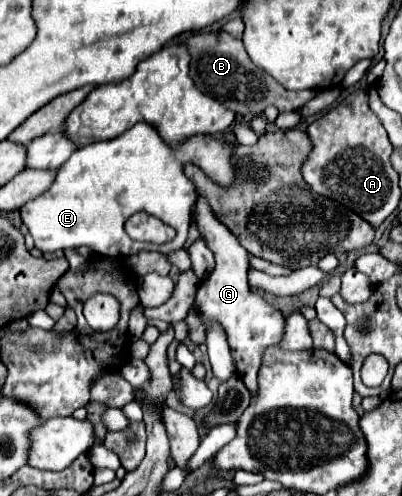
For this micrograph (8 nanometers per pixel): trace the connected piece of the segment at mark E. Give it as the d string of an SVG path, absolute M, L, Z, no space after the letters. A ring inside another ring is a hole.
M141 121L115 139L77 149L57 171L53 185L21 207L21 219L41 253L81 245L93 249L101 257L127 257L143 249L159 253L181 249L187 239L195 199L191 181L183 175L183 163L187 161L195 163L221 187L237 183L239 167L233 161L233 147L229 141L213 135L191 135L183 143L171 147L153 125ZM137 211L145 211L173 227L177 231L175 239L163 245L129 239L123 223Z

